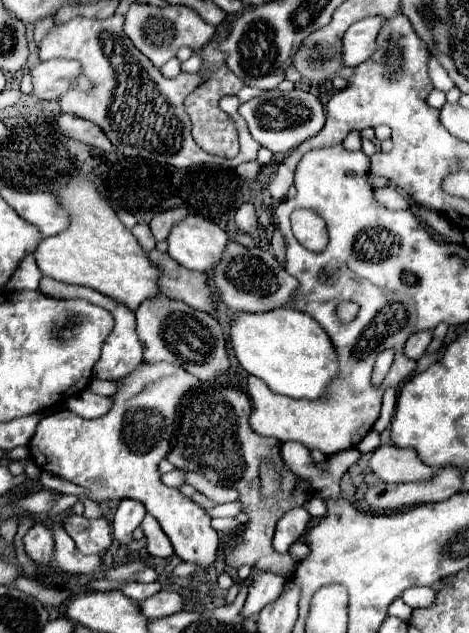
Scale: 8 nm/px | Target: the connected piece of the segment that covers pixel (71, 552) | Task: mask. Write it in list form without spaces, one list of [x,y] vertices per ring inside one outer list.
[[[45,522],[47,526],[51,526],[53,534],[55,534],[55,554],[51,564],[55,568],[61,568],[69,574],[89,574],[89,576],[97,576],[103,578],[101,574],[101,556],[83,556],[77,554],[77,548],[73,546],[71,536],[55,522]]]

